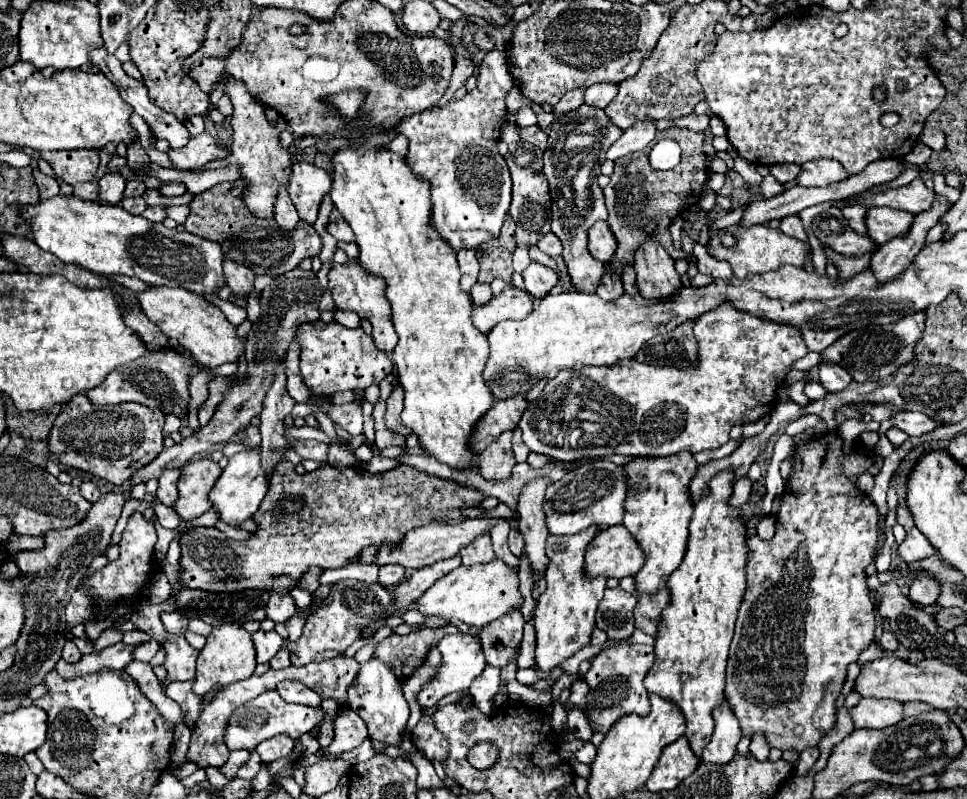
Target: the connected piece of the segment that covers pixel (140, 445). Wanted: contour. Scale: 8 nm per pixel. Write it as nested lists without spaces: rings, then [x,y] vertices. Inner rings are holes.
[[[76,395],[70,399],[70,403],[64,405],[64,411],[58,415],[52,433],[50,433],[50,451],[56,455],[56,459],[68,467],[88,471],[96,477],[102,477],[114,485],[126,483],[138,469],[148,465],[158,457],[158,453],[164,449],[164,413],[160,409],[152,409],[140,403],[124,403],[124,405],[112,405],[112,407],[94,407],[86,395]]]

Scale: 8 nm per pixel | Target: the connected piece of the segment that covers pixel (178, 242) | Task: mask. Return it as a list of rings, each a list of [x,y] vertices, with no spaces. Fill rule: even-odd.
[[[58,193],[52,199],[24,205],[22,219],[32,229],[34,243],[64,263],[80,265],[98,275],[138,277],[154,287],[180,287],[192,293],[216,293],[224,281],[220,245],[188,231],[168,229],[142,215],[132,215],[120,205],[84,201],[76,195]]]

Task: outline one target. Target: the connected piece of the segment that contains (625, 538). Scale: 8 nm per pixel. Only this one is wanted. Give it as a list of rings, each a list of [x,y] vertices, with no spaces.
[[[610,525],[602,529],[586,549],[586,575],[598,577],[628,577],[644,565],[644,551],[638,541],[624,529],[624,525]]]

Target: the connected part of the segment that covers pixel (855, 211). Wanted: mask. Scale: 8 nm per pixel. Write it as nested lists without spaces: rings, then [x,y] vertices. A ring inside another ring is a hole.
[[[860,205],[860,207],[846,207],[846,209],[842,209],[844,217],[850,221],[848,225],[850,225],[852,229],[856,229],[856,233],[860,233],[860,235],[864,235],[864,233],[866,233],[866,227],[864,227],[866,211],[868,211],[868,209],[866,209],[864,205]]]

